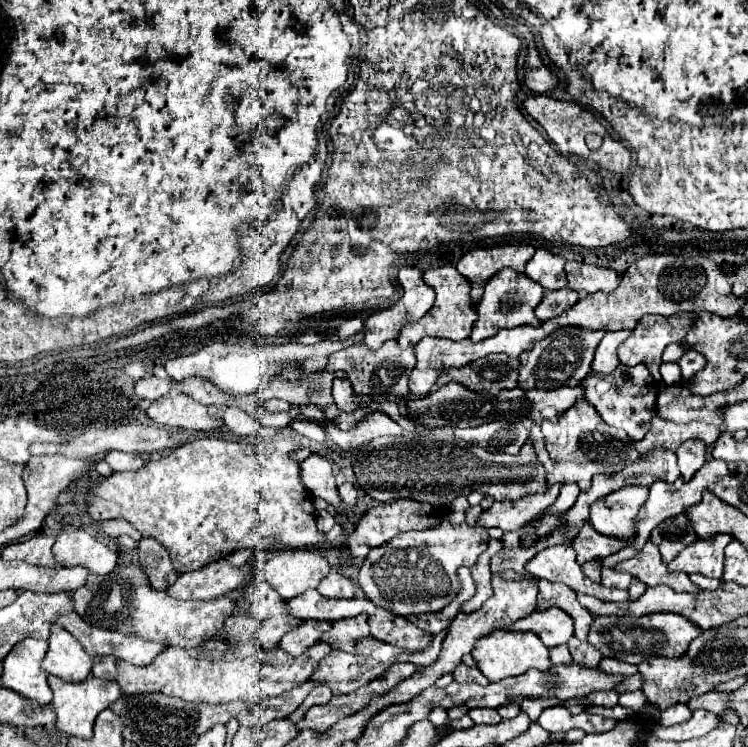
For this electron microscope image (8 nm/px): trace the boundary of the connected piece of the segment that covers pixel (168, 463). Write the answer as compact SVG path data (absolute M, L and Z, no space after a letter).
M218 438L194 440L178 446L154 462L144 464L140 470L114 472L110 476L98 478L90 486L86 512L96 522L126 518L138 528L142 536L156 538L168 548L176 572L194 572L242 548L254 550L266 538L276 538L278 542L292 548L326 542L326 536L322 536L322 532L316 528L314 504L300 482L300 468L290 458L290 452L294 450L298 450L298 444L288 438L276 438L276 444L270 444L270 448L264 444L238 444Z

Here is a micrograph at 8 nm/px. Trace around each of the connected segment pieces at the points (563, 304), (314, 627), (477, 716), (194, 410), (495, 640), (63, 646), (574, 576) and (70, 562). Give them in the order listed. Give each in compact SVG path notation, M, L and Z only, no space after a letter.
M565 287L562 290L554 290L554 292L546 292L544 300L536 308L536 316L540 320L550 320L550 318L562 314L566 308L575 305L578 299L579 293L569 287Z
M302 620L300 626L292 628L278 644L284 652L292 656L300 656L300 652L306 652L314 642L320 640L320 632L326 632L330 628L330 622L322 620Z
M472 708L468 714L476 724L498 724L502 720L500 714L492 708Z
M172 394L170 398L160 398L150 404L146 410L148 418L156 424L170 426L170 428L186 428L186 430L214 430L220 428L224 422L210 418L206 406L198 404L188 394Z
M496 630L488 636L482 636L476 640L472 648L472 658L476 660L476 666L482 670L482 674L490 682L500 682L510 676L520 676L528 668L536 670L548 670L552 666L548 658L548 648L542 644L542 640L534 632L510 632L510 630Z
M52 624L48 652L42 660L42 670L66 682L82 682L92 672L92 656L80 648L80 642L70 636L60 624Z
M562 544L538 552L530 562L526 562L524 570L536 578L564 582L576 592L586 592L586 576L576 564L576 552L570 546Z
M84 530L58 534L52 548L56 562L64 566L86 566L94 574L108 574L116 566L116 552Z

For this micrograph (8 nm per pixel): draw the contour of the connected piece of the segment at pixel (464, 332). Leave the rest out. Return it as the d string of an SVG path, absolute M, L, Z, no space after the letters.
M451 264L424 271L423 280L428 286L434 288L436 302L434 302L432 310L422 320L418 320L416 324L408 324L400 332L400 336L398 336L400 344L416 344L424 336L436 336L436 338L448 338L448 340L464 340L464 338L468 338L470 330L472 330L472 326L474 326L476 318L478 318L476 316L476 304L470 298L472 284L464 276L460 276L460 272L456 272L456 268Z

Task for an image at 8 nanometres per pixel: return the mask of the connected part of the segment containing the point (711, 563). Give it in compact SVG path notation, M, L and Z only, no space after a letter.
M716 534L712 538L698 538L690 546L686 546L672 562L668 562L668 570L686 572L686 574L702 574L708 578L722 578L724 572L724 548L732 536Z

